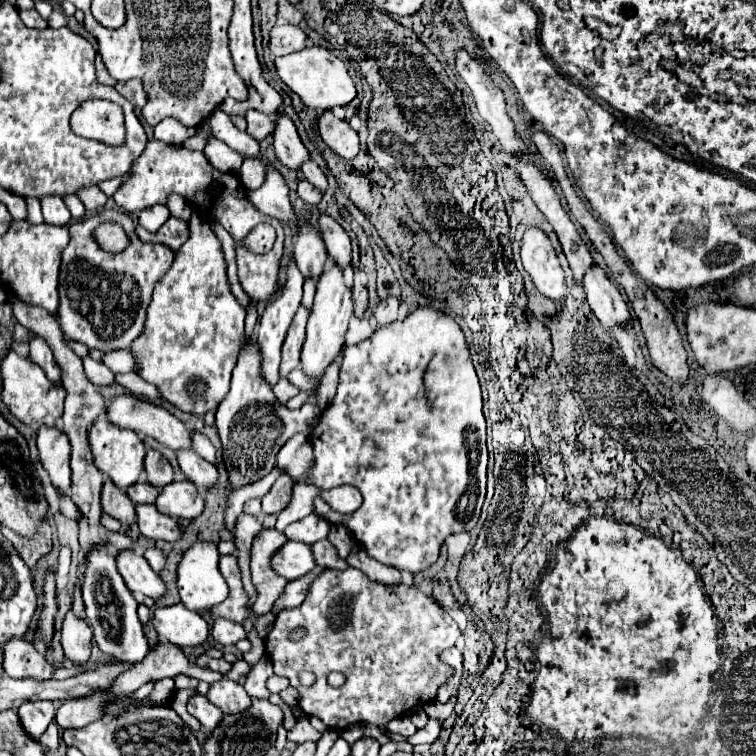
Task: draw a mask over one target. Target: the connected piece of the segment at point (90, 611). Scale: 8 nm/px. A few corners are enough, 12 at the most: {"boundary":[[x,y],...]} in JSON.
{"boundary":[[106,546],[88,554],[86,618],[106,656],[142,662],[138,602]]}

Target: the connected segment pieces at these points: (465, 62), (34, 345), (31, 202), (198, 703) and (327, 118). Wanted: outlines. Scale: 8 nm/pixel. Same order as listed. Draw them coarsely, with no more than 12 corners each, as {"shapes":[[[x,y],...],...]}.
{"shapes":[[[464,48],[456,70],[508,154],[528,154],[514,134],[502,90]],[[38,336],[30,340],[30,360],[62,384],[62,370],[54,364],[48,344]],[[26,198],[26,222],[42,224],[42,210],[36,198]],[[206,696],[190,698],[188,712],[202,722],[206,734],[224,714]],[[330,110],[318,114],[322,140],[342,158],[358,154],[358,134]]]}

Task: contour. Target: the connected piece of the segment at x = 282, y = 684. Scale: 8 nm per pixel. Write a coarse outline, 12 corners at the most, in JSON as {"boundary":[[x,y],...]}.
{"boundary":[[270,676],[266,686],[272,694],[288,688],[284,676]]}

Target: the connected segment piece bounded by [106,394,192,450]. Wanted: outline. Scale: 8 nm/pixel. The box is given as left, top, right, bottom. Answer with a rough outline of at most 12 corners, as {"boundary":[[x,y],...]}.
{"boundary":[[130,394],[106,418],[172,450],[192,446],[174,414]]}

